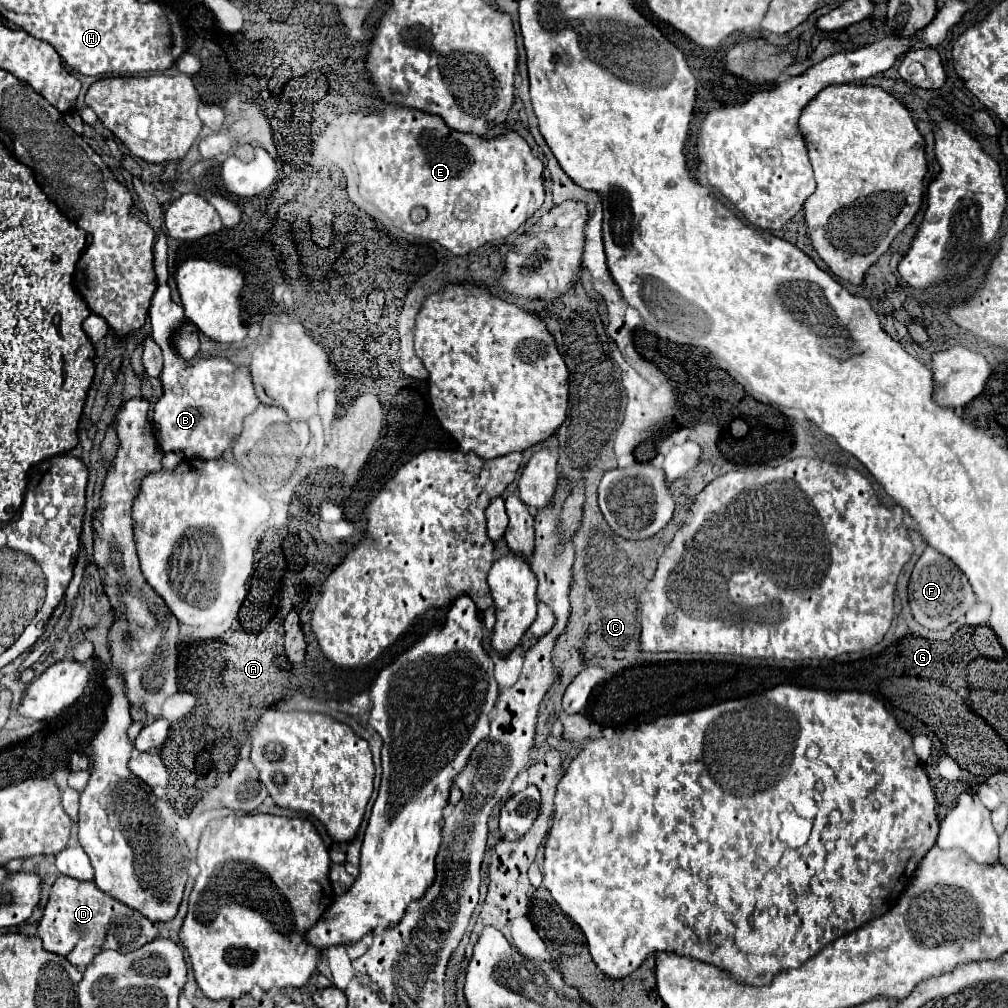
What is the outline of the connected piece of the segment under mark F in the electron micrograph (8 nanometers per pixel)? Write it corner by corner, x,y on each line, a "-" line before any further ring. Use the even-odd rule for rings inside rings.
925,548
921,558
917,560
911,580
909,580
909,606
913,612
915,622
919,622
927,630
943,630
961,616
977,602
977,596
965,578
965,574
943,554
933,548

